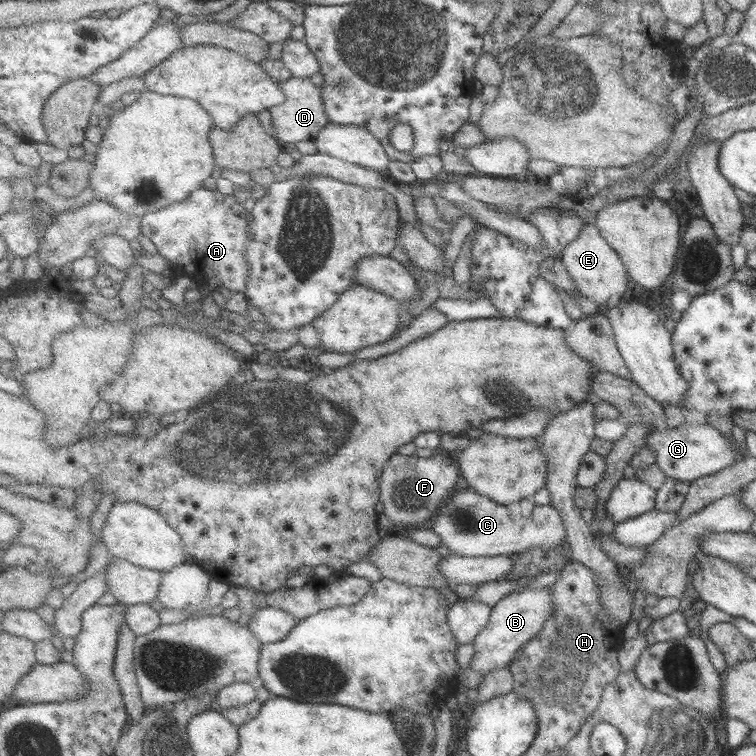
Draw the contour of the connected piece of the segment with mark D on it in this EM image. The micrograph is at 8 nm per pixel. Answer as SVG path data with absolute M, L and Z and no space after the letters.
M293 77L280 83L281 90L287 95L287 100L271 108L272 125L276 137L288 148L299 140L315 140L320 132L331 123L327 109L325 109L324 96L320 86L315 86L309 78Z

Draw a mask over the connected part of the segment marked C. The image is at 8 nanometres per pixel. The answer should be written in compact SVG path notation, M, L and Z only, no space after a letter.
M470 488L454 494L436 513L426 528L437 533L442 544L461 556L514 555L531 547L553 548L569 540L561 513L552 505L536 506L535 512L527 518L513 514L506 505L498 504Z

